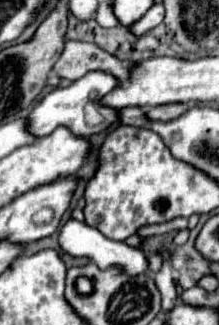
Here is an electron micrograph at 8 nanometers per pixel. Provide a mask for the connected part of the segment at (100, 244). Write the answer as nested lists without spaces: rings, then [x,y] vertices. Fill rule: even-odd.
[[[70,219],[62,227],[60,247],[74,257],[88,257],[100,269],[106,269],[110,265],[122,265],[124,271],[130,275],[148,271],[146,255],[140,249],[128,247],[122,241],[108,239],[98,229],[76,219]]]

